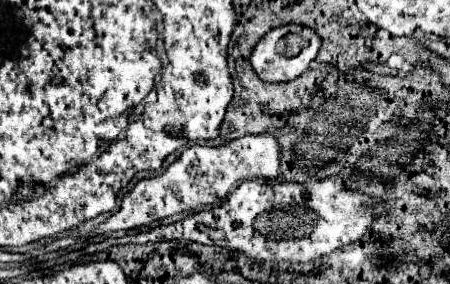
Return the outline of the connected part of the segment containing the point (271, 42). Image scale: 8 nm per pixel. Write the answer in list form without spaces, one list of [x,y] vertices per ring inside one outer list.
[[[288,23],[288,25],[280,25],[270,29],[260,43],[254,47],[250,63],[254,67],[254,71],[258,73],[258,77],[266,83],[280,83],[280,81],[292,81],[296,77],[300,77],[304,71],[308,71],[310,63],[316,59],[316,53],[322,45],[322,37],[316,35],[314,29],[298,25],[298,23]]]

